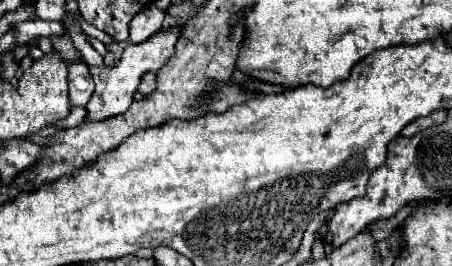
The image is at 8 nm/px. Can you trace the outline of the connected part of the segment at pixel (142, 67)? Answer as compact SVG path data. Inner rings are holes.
M184 25L160 29L158 33L148 37L144 43L126 47L120 61L114 67L88 67L90 75L96 83L96 89L86 105L88 121L100 121L100 119L108 119L108 117L116 117L116 115L124 113L130 107L130 103L134 101L134 91L138 89L142 75L146 75L148 71L152 71L152 73L160 71L162 65L166 65L166 61L174 55L174 45L176 45L182 29L184 29Z

